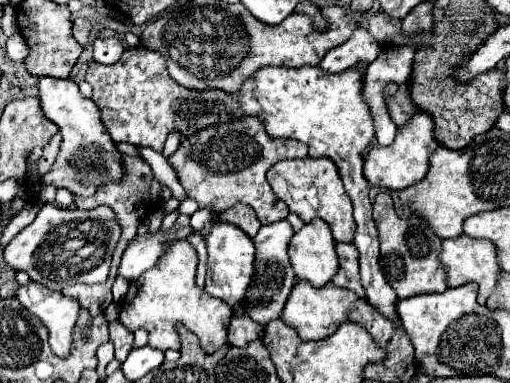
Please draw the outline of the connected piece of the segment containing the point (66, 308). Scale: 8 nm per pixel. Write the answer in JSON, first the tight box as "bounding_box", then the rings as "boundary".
{"bounding_box":[16,282,80,356],"boundary":[[[38,282],[18,286],[16,298],[26,306],[34,316],[38,316],[48,328],[50,348],[58,356],[68,356],[74,336],[74,326],[80,314],[78,300],[64,296],[62,292],[52,292]]]}

